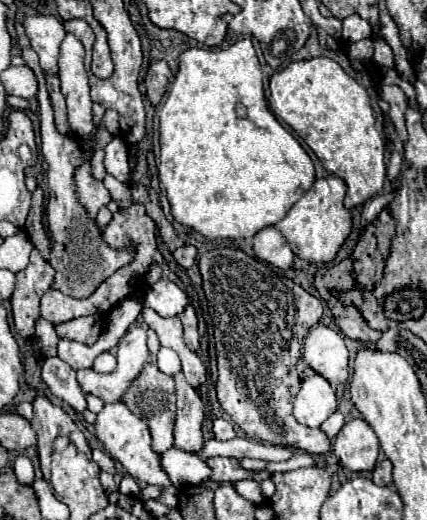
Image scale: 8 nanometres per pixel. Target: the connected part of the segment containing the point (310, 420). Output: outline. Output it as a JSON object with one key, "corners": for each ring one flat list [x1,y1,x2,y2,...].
{"corners":[[313,374,301,382,301,390,293,402,293,416,311,428,319,428,337,410,335,390,321,374]]}

